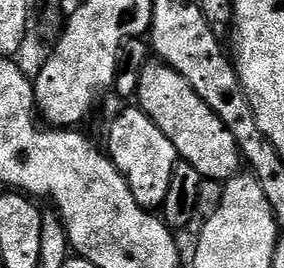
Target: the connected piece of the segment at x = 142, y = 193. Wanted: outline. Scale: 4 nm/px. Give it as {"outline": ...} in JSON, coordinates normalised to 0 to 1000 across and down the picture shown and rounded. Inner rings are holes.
{"outline":[[[489,403],[440,410],[384,470],[380,586],[398,593],[419,642],[461,701],[461,731],[528,791],[563,787],[574,746],[588,746],[588,701],[602,687],[602,642],[630,601],[623,560],[560,493],[560,478]]]}

